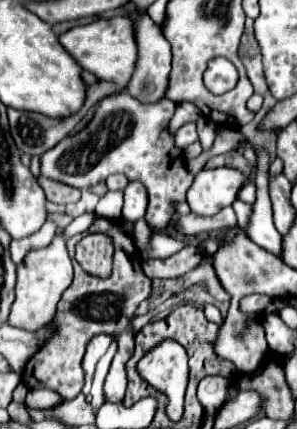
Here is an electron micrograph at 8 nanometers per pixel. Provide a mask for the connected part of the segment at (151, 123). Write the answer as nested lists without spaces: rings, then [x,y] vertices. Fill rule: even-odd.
[[[126,91],[106,97],[78,133],[64,137],[40,157],[40,175],[78,189],[88,189],[112,173],[124,173],[128,179],[140,181],[148,189],[146,223],[152,229],[166,229],[176,213],[176,203],[186,201],[186,191],[194,179],[186,169],[184,151],[174,145],[174,137],[168,131],[174,109],[176,103],[168,99],[140,103]]]

